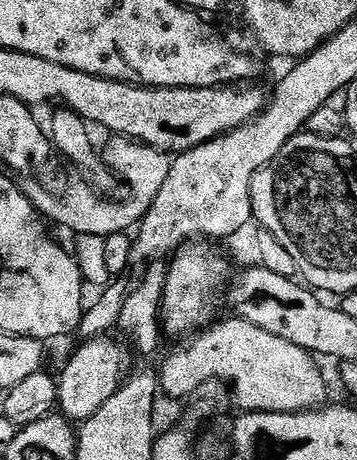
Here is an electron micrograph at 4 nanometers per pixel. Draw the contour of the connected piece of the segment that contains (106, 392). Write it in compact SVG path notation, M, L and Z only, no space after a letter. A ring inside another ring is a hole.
M106 335L86 340L85 346L70 359L65 370L59 373L57 403L60 412L68 417L70 422L84 423L91 419L91 415L95 415L95 411L99 411L103 403L107 403L107 399L115 395L126 377L130 376L134 368L133 361L129 358L130 346L125 343L120 345L119 342L112 341L113 339Z

